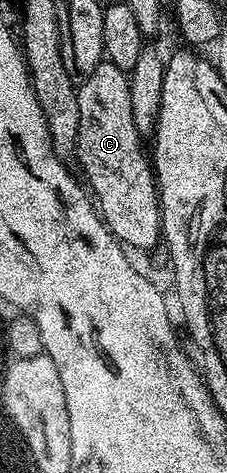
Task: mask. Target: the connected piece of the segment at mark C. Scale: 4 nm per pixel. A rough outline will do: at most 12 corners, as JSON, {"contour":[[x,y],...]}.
{"contour":[[128,74],[77,92],[75,150],[119,242],[151,251],[163,215]]}

